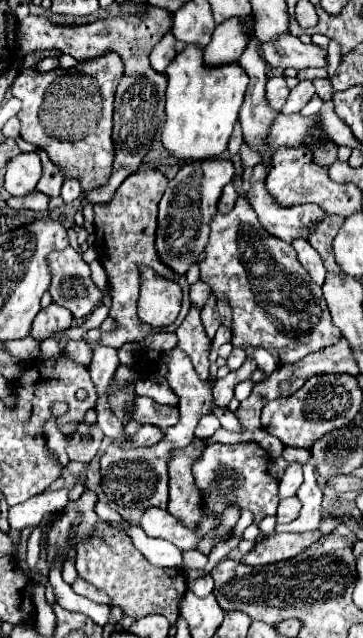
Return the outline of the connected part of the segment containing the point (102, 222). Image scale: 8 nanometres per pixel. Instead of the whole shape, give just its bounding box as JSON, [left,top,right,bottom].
[94,168,190,346]

